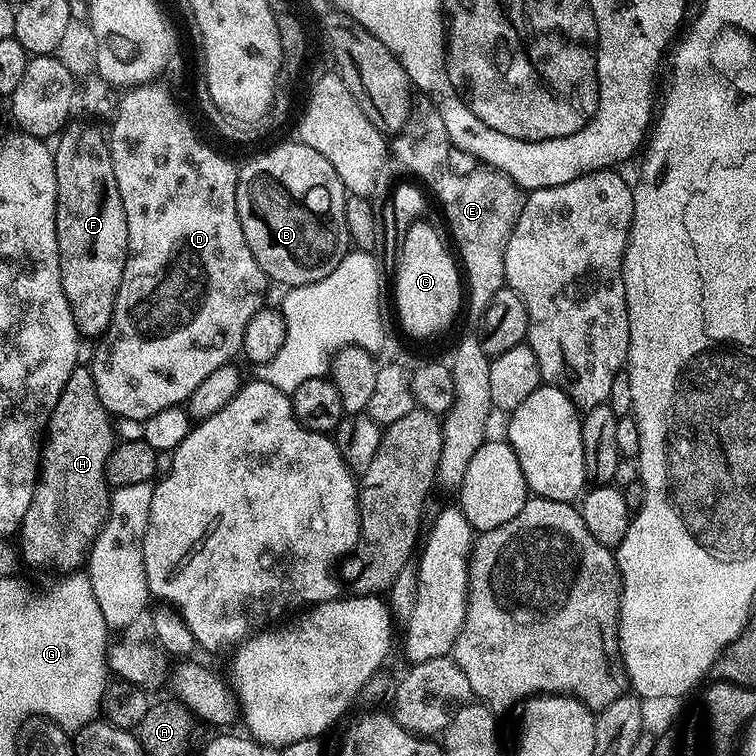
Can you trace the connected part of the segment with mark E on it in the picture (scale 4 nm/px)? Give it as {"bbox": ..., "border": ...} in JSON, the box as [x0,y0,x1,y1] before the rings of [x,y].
{"bbox":[390,98,526,322],"border":[[[427,98],[413,103],[406,122],[390,140],[394,160],[396,156],[397,162],[406,171],[413,172],[425,189],[432,188],[444,207],[444,216],[452,231],[451,243],[466,281],[466,316],[468,312],[472,322],[479,322],[484,317],[486,306],[490,306],[490,298],[505,287],[506,242],[510,242],[510,234],[514,234],[526,196],[520,185],[496,168],[485,167],[470,174],[454,174],[446,167],[449,147],[446,122],[442,122],[439,108]]]}

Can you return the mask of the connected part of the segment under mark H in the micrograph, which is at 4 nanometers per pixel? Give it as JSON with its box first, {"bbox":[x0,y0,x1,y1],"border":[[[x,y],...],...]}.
{"bbox":[18,367,118,574],"border":[[[76,367],[70,378],[66,378],[66,386],[62,386],[62,394],[42,436],[40,470],[34,498],[18,529],[18,556],[23,563],[25,560],[32,568],[53,568],[61,574],[75,573],[87,565],[92,544],[104,529],[104,523],[108,521],[108,508],[112,504],[112,492],[106,478],[106,464],[118,443],[112,423],[113,417],[106,406],[102,406],[102,398],[98,398],[98,386],[94,386],[91,367]]]}

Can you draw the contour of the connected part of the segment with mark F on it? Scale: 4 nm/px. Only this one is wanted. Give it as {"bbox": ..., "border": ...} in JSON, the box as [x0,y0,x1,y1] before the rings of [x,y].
{"bbox":[56,118,128,338],"border":[[[76,118],[59,133],[56,142],[56,233],[63,293],[66,294],[77,332],[86,338],[98,338],[112,320],[118,286],[121,285],[128,261],[126,210],[122,210],[122,198],[118,194],[118,182],[114,178],[105,129],[100,129],[88,120]]]}

